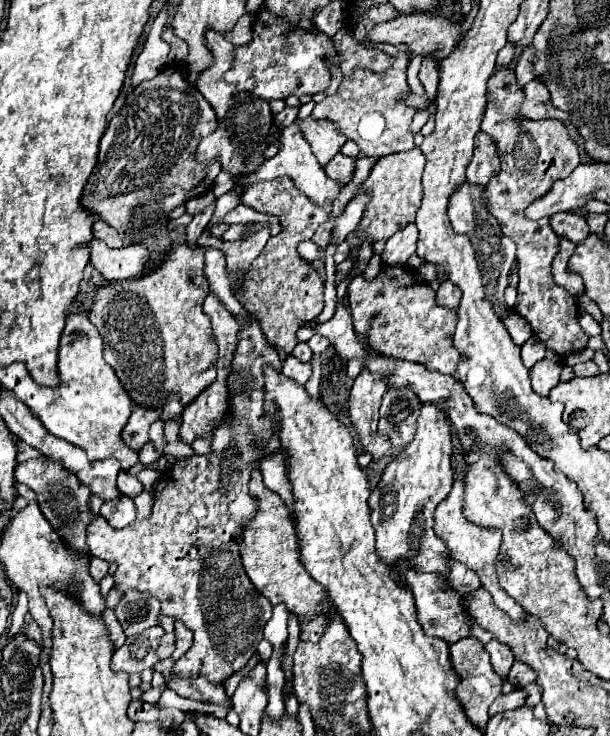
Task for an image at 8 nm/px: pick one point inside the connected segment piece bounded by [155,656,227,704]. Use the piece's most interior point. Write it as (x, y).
(194, 687)

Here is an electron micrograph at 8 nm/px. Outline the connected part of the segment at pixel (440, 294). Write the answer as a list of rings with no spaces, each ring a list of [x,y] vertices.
[[[445,280],[439,286],[439,290],[437,290],[437,302],[441,306],[447,306],[451,310],[457,310],[459,308],[459,302],[461,302],[461,290],[451,280]]]

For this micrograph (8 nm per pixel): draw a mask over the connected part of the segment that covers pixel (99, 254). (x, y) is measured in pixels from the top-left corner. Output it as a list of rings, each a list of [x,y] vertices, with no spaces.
[[[91,240],[89,248],[91,248],[89,264],[109,282],[141,276],[141,270],[145,268],[149,256],[149,252],[139,244],[111,250],[105,242]]]

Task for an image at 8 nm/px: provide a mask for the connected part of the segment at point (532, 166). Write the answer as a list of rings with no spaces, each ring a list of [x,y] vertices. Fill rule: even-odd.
[[[507,68],[495,70],[493,78],[487,84],[487,112],[483,116],[481,122],[481,130],[487,132],[489,136],[493,136],[493,140],[497,142],[499,148],[499,156],[501,156],[501,172],[499,176],[495,176],[495,180],[491,180],[491,184],[487,186],[487,190],[483,192],[483,202],[487,206],[487,210],[499,220],[501,232],[509,238],[513,238],[513,242],[517,244],[517,270],[519,270],[519,294],[517,294],[517,302],[515,302],[515,312],[519,316],[523,316],[531,328],[533,334],[547,346],[547,350],[551,350],[553,354],[567,358],[573,352],[579,352],[583,348],[587,348],[589,336],[583,332],[583,328],[579,326],[579,318],[577,318],[577,308],[579,302],[575,296],[571,296],[565,288],[557,286],[551,274],[551,262],[559,252],[559,236],[553,232],[549,218],[541,218],[541,220],[529,220],[525,216],[525,208],[539,200],[541,196],[545,196],[551,190],[551,184],[555,180],[567,178],[575,166],[581,164],[581,156],[577,150],[577,144],[569,138],[567,128],[563,126],[563,122],[557,120],[517,120],[519,116],[519,104],[523,102],[523,92],[515,82],[515,72],[507,72]]]

